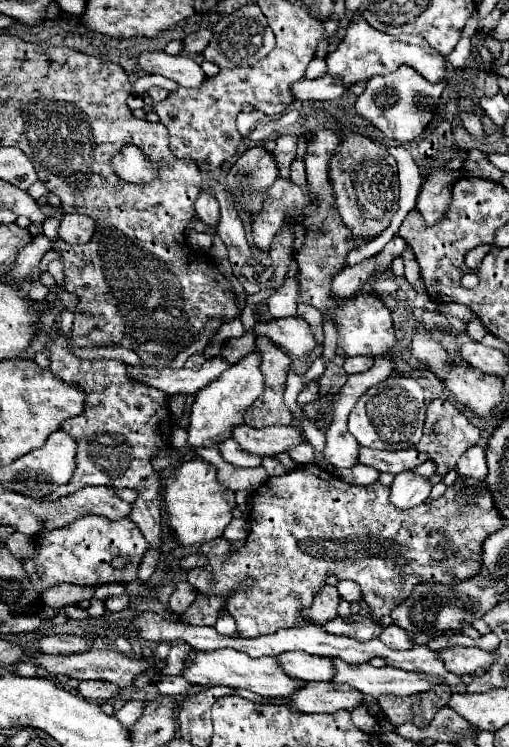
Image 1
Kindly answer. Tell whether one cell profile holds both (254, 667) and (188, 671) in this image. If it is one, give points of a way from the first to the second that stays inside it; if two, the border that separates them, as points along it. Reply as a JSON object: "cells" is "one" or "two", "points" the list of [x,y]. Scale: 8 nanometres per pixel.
{"cells":"one","points":[[221,671]]}

